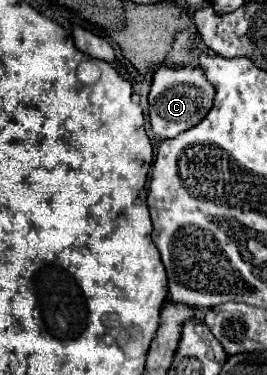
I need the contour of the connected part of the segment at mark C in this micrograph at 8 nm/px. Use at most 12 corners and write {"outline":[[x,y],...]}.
{"outline":[[162,65],[148,93],[150,125],[176,137],[212,109],[200,65]]}

